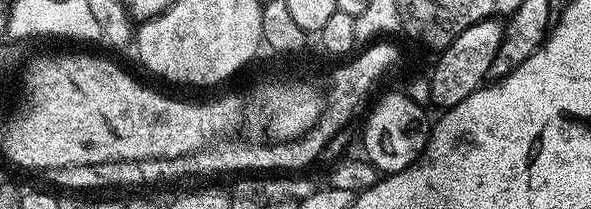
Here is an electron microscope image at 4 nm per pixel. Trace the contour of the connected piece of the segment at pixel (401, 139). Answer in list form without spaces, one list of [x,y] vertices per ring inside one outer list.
[[[405,91],[386,93],[374,106],[369,106],[366,126],[362,129],[362,145],[366,148],[364,157],[375,166],[379,174],[399,173],[418,161],[426,149],[431,126],[426,125],[427,110],[417,105]]]

